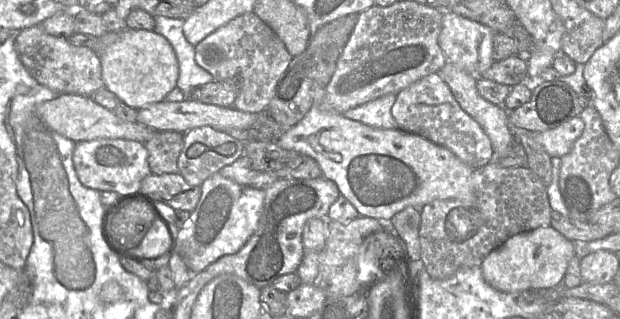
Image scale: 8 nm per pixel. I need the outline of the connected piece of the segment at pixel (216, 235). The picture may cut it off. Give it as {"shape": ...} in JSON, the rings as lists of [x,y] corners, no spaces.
{"shape":[[[214,173],[201,184],[201,197],[176,237],[179,254],[192,274],[225,255],[237,253],[256,232],[263,212],[264,189],[246,187]]]}

